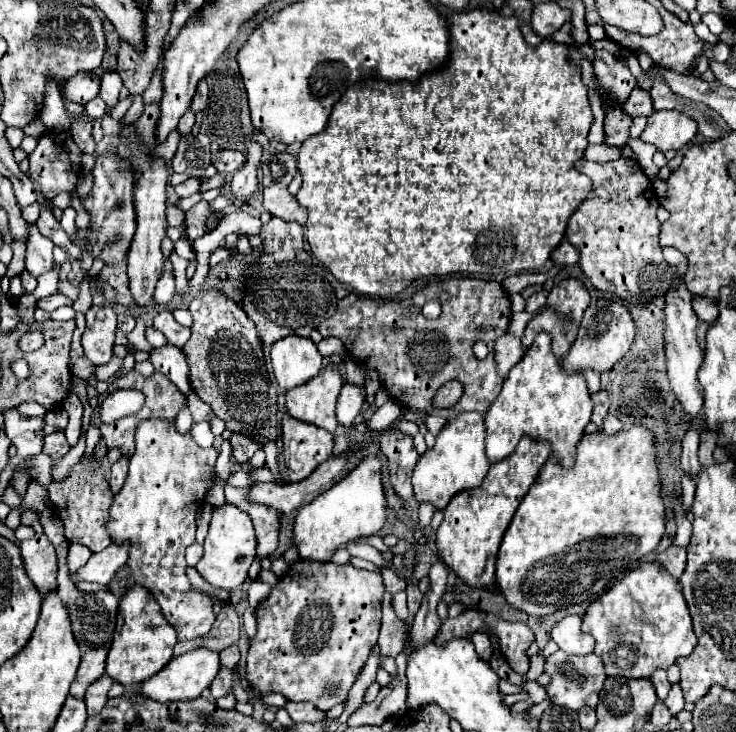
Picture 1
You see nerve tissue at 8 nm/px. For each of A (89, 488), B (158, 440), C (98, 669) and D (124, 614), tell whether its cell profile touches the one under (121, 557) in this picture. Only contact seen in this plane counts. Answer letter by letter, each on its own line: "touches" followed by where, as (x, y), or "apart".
A: touches (102, 549)
B: touches (127, 546)
C: touches (70, 579)
D: apart

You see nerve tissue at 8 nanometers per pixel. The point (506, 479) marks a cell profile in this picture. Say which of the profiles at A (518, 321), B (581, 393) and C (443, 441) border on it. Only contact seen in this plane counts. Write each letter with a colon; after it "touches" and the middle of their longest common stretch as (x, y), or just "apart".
A: apart
B: touches (532, 439)
C: touches (468, 489)

